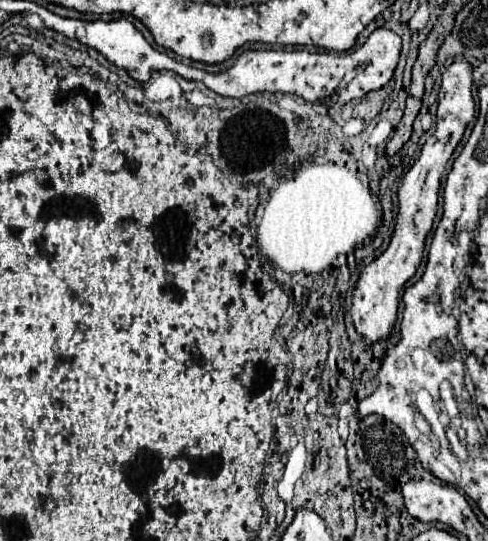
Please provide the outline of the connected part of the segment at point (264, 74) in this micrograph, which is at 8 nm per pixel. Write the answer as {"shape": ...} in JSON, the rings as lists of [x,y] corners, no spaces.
{"shape":[[[378,27],[366,43],[356,51],[339,53],[315,52],[299,49],[258,49],[244,51],[230,69],[216,73],[216,91],[226,97],[244,97],[250,93],[270,91],[270,93],[294,93],[306,101],[326,101],[326,103],[348,103],[350,99],[360,99],[366,93],[384,87],[396,69],[400,59],[402,39],[384,27]]]}

